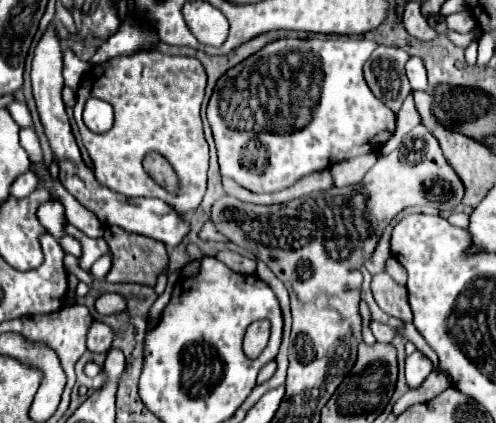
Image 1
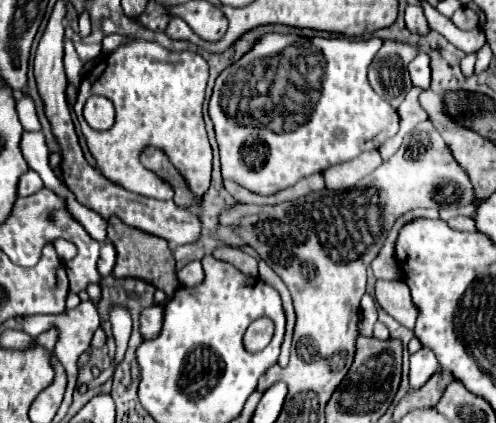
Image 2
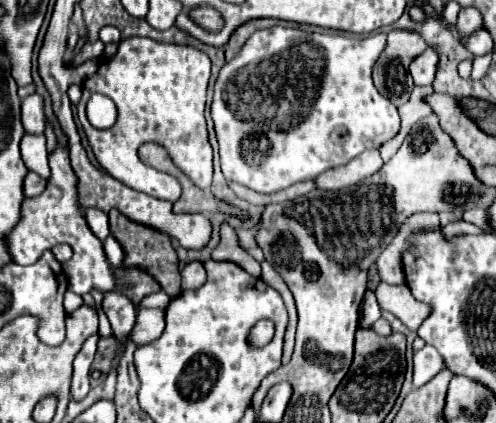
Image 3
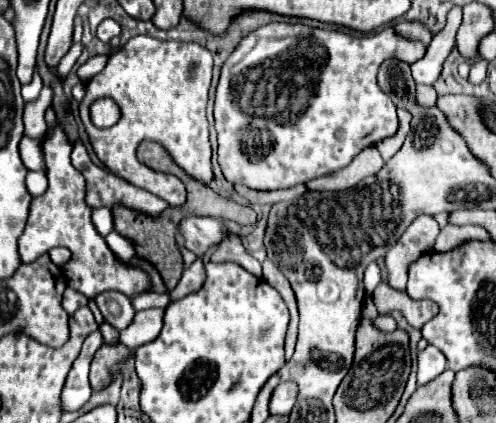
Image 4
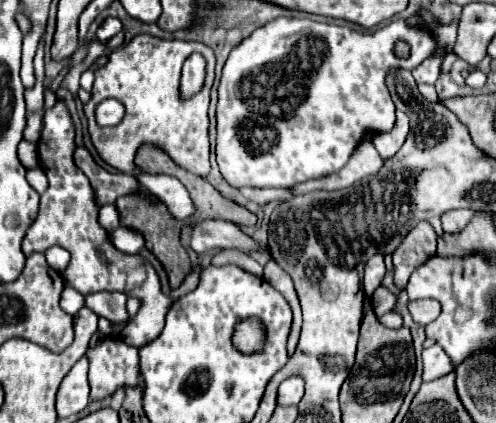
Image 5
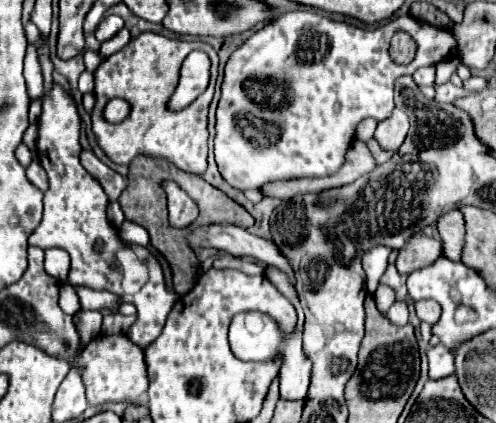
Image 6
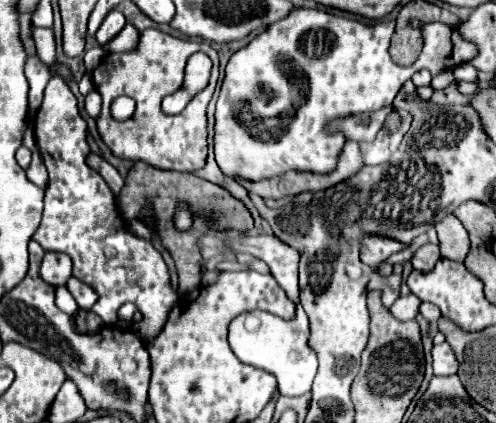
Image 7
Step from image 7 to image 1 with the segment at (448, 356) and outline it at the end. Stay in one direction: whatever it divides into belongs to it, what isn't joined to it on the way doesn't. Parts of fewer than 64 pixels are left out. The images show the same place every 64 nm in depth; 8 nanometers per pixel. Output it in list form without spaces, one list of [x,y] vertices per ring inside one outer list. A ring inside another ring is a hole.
[[[414,352],[406,358],[406,380],[410,388],[418,388],[426,376],[434,370],[434,364],[422,354],[422,352]]]

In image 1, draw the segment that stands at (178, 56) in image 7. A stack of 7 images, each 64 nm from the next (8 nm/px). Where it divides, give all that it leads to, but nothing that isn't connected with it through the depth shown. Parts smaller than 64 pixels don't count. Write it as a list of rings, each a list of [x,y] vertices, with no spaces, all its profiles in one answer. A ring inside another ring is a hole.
[[[142,50],[132,56],[118,56],[116,60],[108,60],[108,64],[90,68],[86,74],[90,84],[81,84],[78,88],[73,114],[100,184],[128,198],[160,198],[172,204],[184,216],[198,208],[206,192],[210,160],[208,142],[204,138],[200,120],[200,104],[206,88],[204,76],[206,74],[200,60],[166,56],[158,50]],[[90,97],[102,98],[114,106],[114,126],[108,132],[96,134],[84,124],[82,112]],[[150,150],[160,152],[176,170],[180,178],[178,194],[166,192],[142,168],[142,160]]]

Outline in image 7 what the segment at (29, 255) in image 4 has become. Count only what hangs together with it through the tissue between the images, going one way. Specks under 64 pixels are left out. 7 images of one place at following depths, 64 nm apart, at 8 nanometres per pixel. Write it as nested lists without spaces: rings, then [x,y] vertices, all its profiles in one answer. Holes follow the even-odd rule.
[[[52,77],[44,90],[40,118],[38,118],[38,112],[34,118],[34,134],[36,134],[36,144],[42,154],[42,160],[48,168],[50,182],[46,186],[46,196],[44,196],[42,224],[32,238],[36,242],[40,242],[40,246],[46,252],[50,252],[50,250],[64,252],[72,258],[72,262],[74,262],[72,274],[78,280],[86,282],[98,294],[98,302],[92,306],[92,312],[96,312],[104,320],[104,324],[116,324],[116,312],[118,312],[120,304],[126,304],[126,302],[136,304],[136,308],[144,314],[144,320],[138,322],[134,326],[134,330],[138,330],[136,334],[144,342],[150,342],[164,328],[166,318],[178,300],[178,294],[172,290],[168,266],[166,266],[162,254],[156,250],[156,246],[152,242],[142,240],[142,238],[128,232],[126,220],[122,218],[122,214],[118,210],[116,196],[112,194],[112,190],[108,188],[104,178],[94,168],[88,168],[88,164],[86,164],[86,158],[90,152],[88,124],[78,112],[76,97],[60,77]]]

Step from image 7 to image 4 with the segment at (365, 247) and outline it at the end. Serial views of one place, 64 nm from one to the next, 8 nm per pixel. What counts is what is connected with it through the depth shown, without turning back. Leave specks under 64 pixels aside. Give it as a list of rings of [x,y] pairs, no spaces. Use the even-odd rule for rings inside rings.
[[[376,262],[368,264],[366,272],[364,272],[364,286],[366,286],[366,294],[372,294],[372,290],[380,284],[380,268]]]

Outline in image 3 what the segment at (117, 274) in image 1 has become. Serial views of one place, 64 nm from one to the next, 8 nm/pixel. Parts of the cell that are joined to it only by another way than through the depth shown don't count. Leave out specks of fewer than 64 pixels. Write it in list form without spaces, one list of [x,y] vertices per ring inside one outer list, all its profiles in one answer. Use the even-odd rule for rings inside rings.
[[[112,210],[108,214],[110,214],[110,232],[126,250],[126,264],[138,264],[138,266],[146,268],[160,282],[164,292],[168,292],[172,298],[176,298],[180,292],[180,270],[178,270],[176,250],[170,244],[170,236],[160,230],[136,224],[116,210]]]

